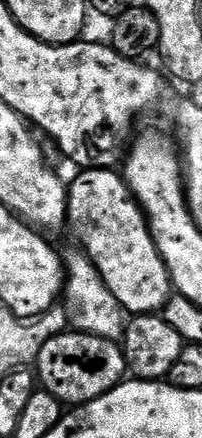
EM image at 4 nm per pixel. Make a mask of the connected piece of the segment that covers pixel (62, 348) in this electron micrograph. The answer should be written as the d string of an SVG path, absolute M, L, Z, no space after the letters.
M66 329L39 349L35 374L40 386L62 405L90 403L115 389L126 378L125 353L120 342Z

